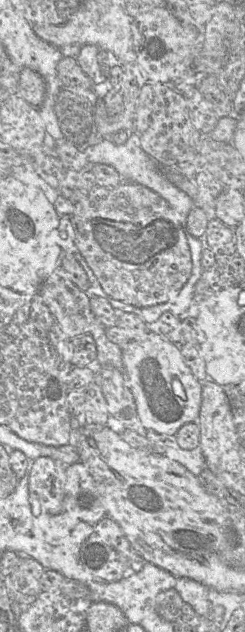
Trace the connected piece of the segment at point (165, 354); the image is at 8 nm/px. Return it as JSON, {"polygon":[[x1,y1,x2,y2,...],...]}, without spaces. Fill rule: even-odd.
{"polygon":[[149,331,143,338,123,347,122,359,123,375,134,397,138,417,145,429,166,436,175,436,184,424,197,422,202,402,202,382,195,378,184,362,177,344]]}

